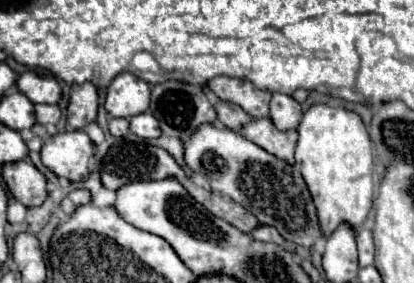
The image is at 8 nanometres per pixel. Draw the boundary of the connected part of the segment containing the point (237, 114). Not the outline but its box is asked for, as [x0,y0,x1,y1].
[214,101,254,131]

